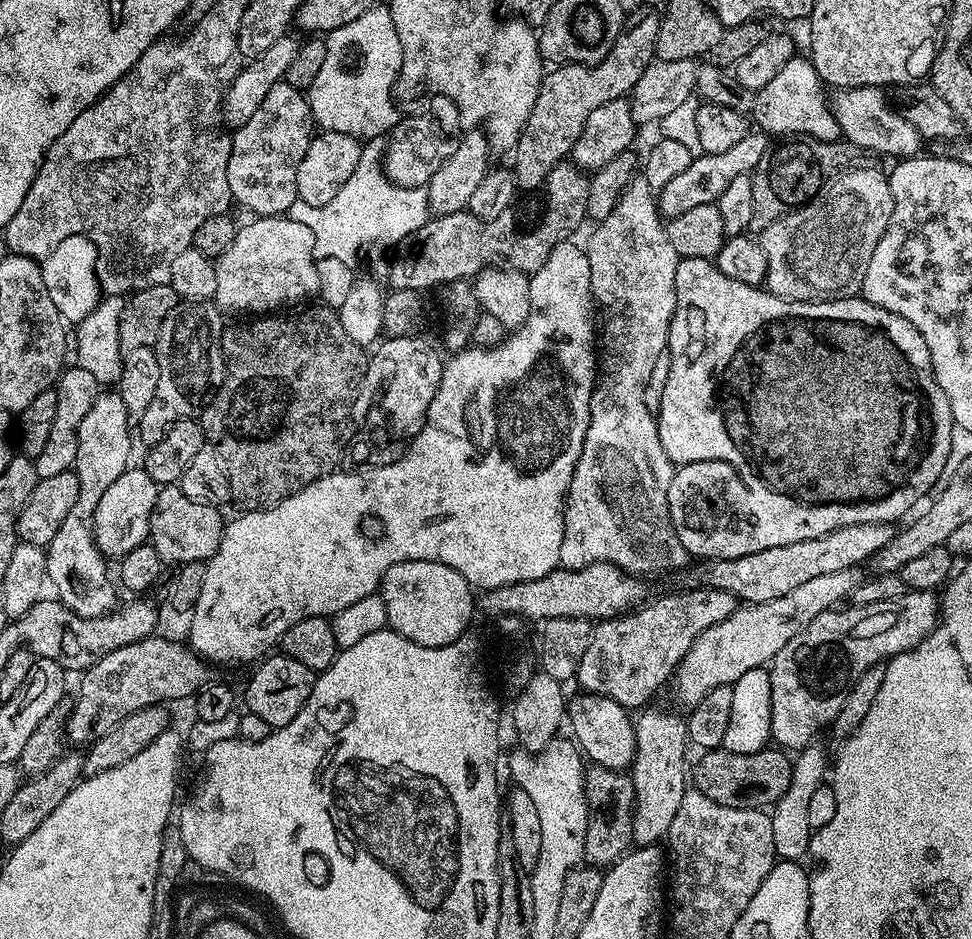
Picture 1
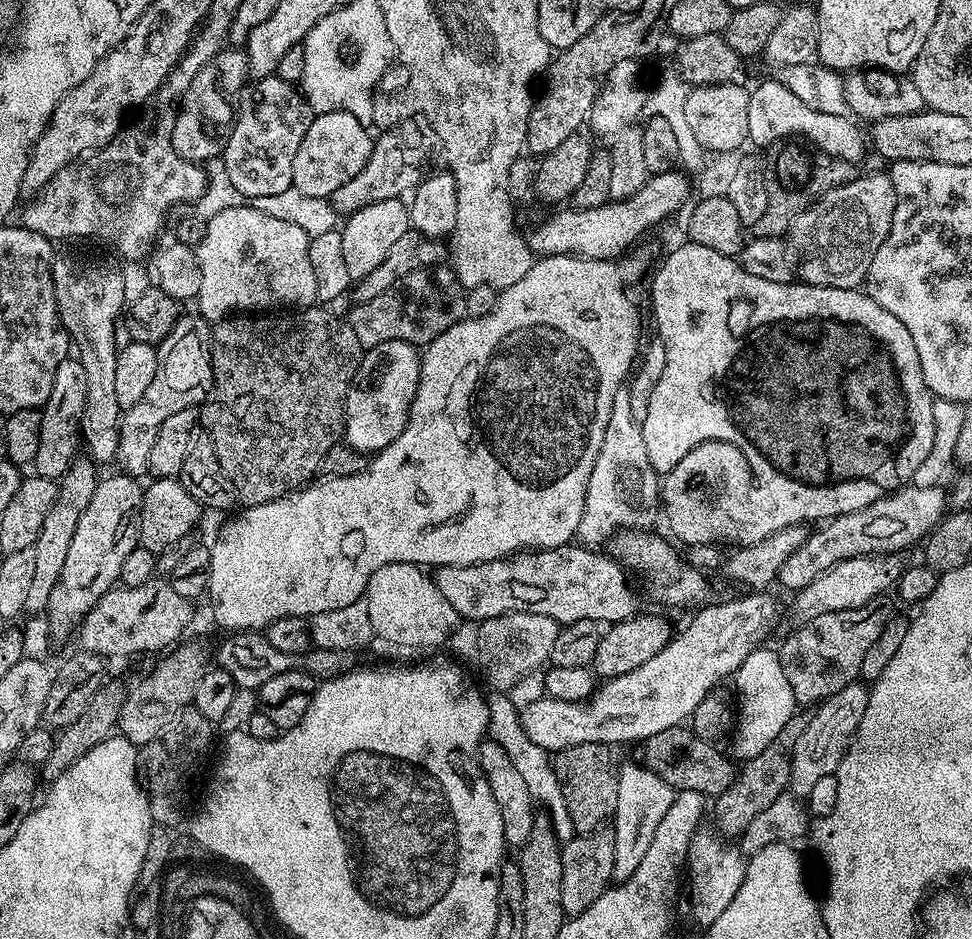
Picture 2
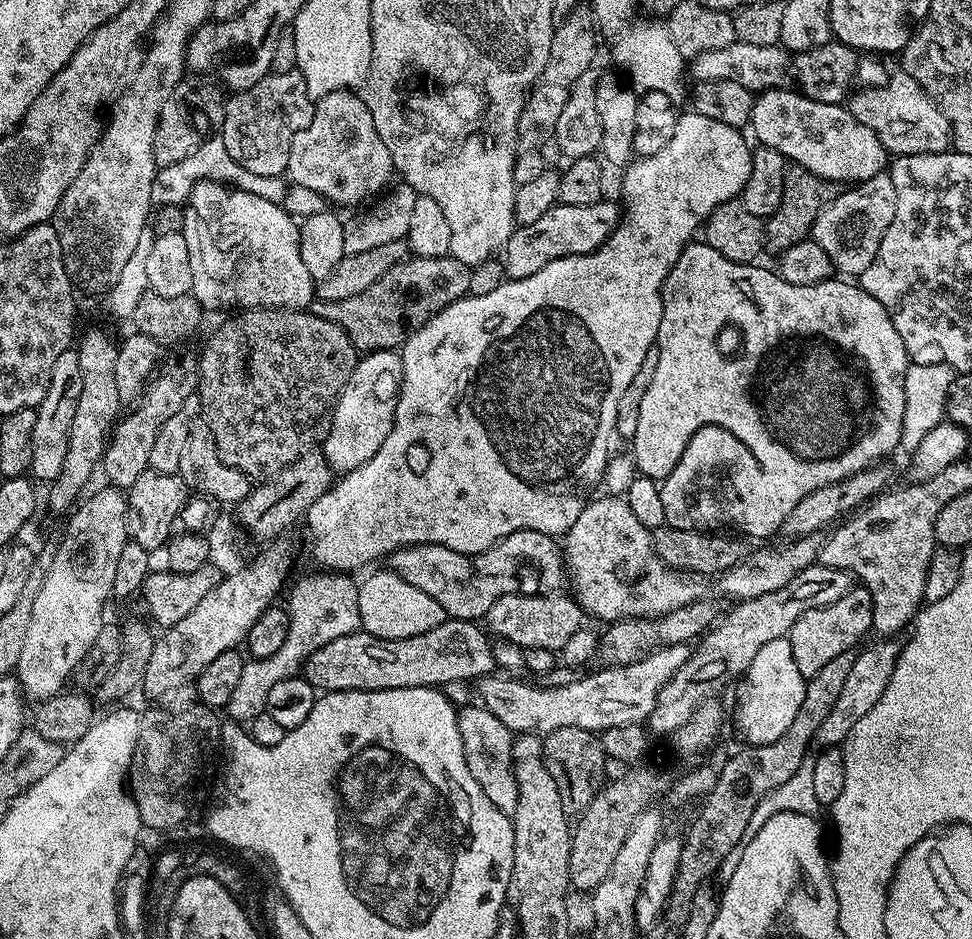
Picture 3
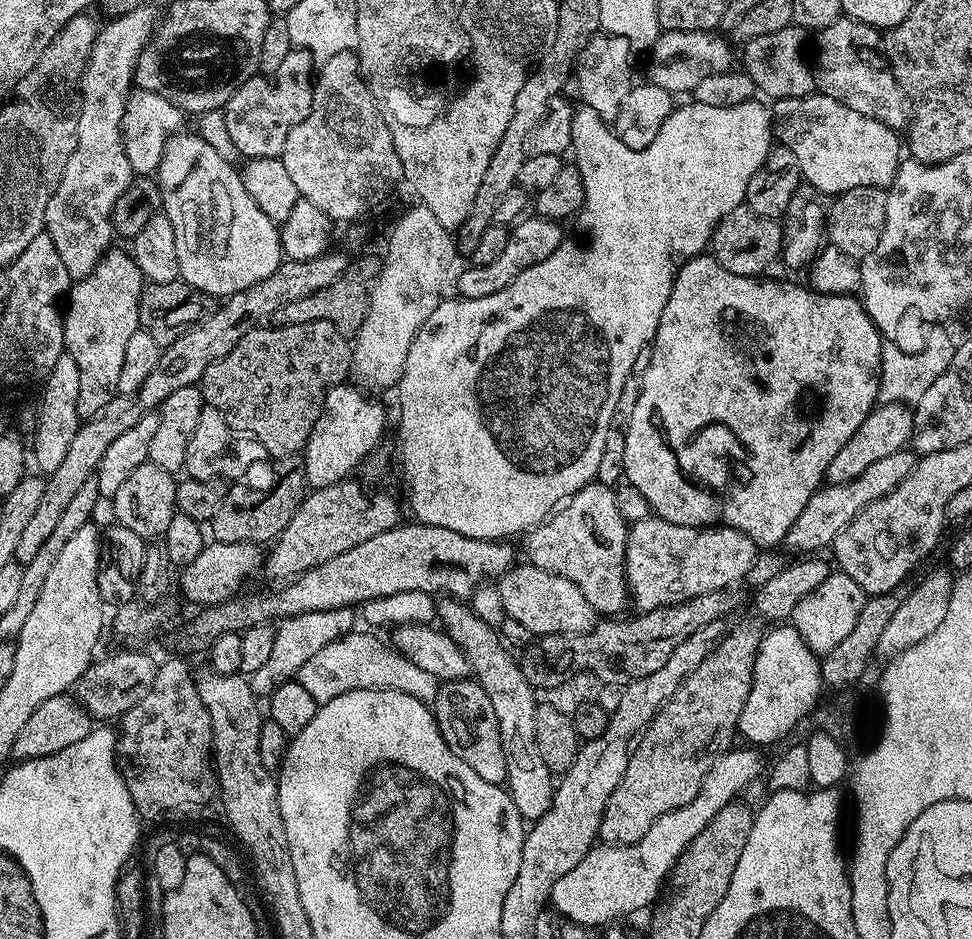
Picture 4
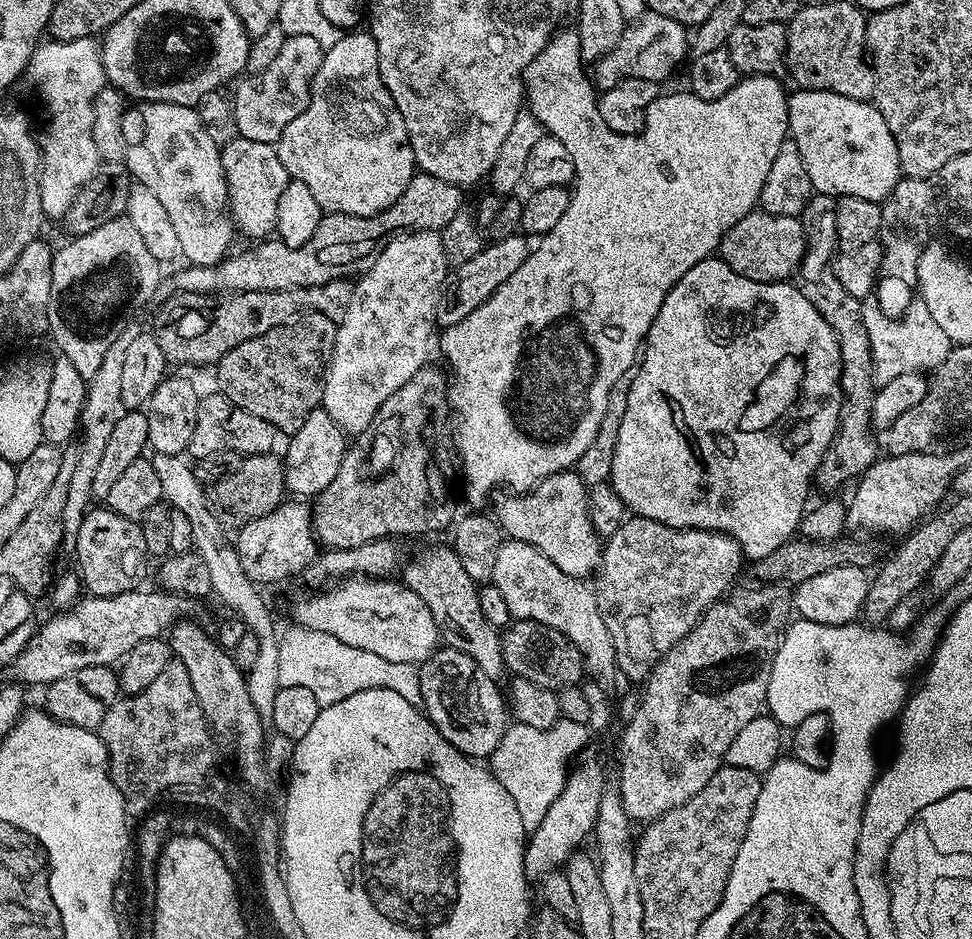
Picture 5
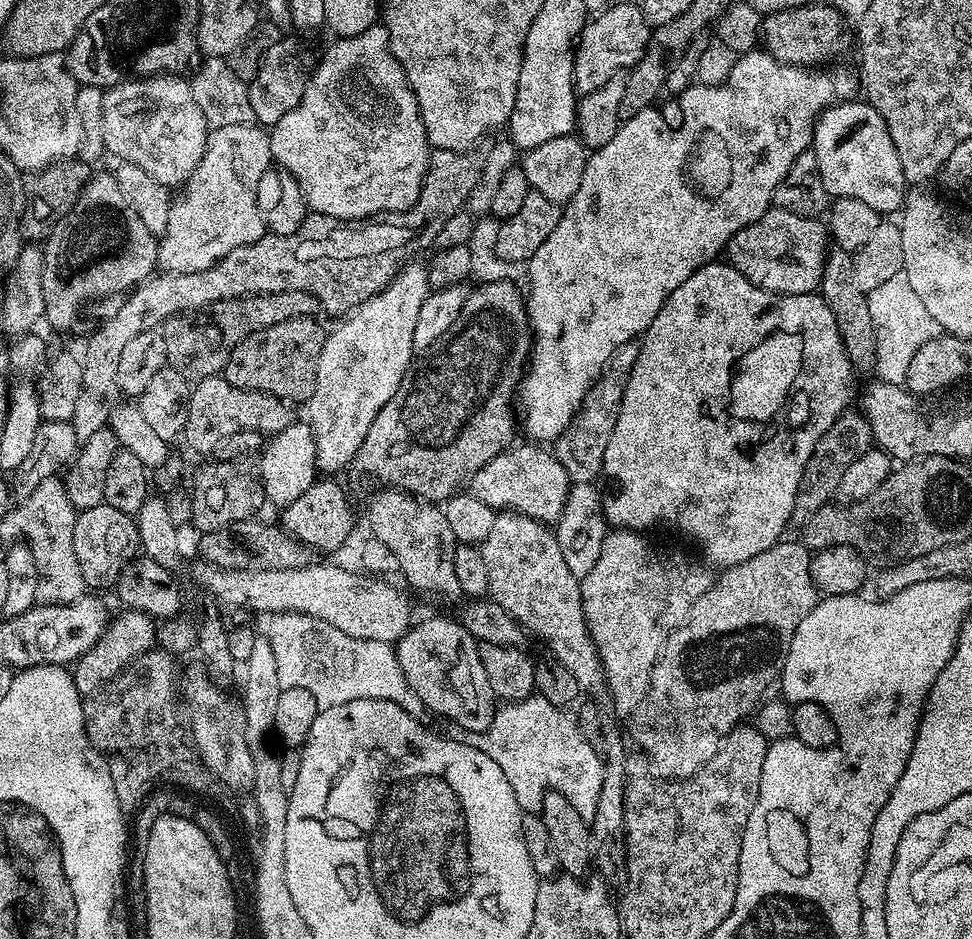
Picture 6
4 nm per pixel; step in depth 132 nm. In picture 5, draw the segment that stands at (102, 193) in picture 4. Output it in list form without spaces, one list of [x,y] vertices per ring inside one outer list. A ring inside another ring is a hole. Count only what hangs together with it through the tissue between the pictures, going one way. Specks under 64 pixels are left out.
[[[91,36],[41,42],[33,50],[22,76],[40,95],[48,115],[40,146],[40,193],[45,217],[59,221],[80,190],[102,168],[98,146],[94,144],[94,102],[106,87],[99,43]]]

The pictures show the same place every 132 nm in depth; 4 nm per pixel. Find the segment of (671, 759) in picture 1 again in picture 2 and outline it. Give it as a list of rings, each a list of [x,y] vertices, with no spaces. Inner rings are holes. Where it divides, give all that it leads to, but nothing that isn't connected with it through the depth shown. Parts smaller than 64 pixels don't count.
[[[643,763],[624,764],[614,776],[614,791],[617,802],[614,815],[611,817],[611,838],[614,846],[613,881],[619,882],[630,878],[634,870],[638,870],[642,858],[646,858],[646,850],[650,850],[650,841],[654,839],[654,830],[662,823],[666,810],[674,802],[676,792],[658,774],[644,767]]]

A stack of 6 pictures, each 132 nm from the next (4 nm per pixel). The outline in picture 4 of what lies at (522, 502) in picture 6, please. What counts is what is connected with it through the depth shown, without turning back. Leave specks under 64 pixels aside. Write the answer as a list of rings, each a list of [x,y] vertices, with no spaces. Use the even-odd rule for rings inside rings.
[[[593,482],[569,496],[548,519],[531,529],[524,548],[531,564],[574,582],[596,613],[612,618],[630,604],[624,575],[629,527],[618,510],[615,491],[607,484]]]

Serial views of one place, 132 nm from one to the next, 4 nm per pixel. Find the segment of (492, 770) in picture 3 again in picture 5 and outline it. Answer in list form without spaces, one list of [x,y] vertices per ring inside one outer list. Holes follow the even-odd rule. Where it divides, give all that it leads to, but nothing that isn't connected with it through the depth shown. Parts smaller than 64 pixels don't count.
[[[447,646],[437,647],[432,657],[419,665],[419,669],[420,693],[424,699],[422,708],[442,738],[446,738],[446,742],[450,742],[463,756],[488,758],[492,755],[510,724],[506,696],[501,689],[500,692],[496,689],[497,681],[487,676],[470,654],[462,654]]]

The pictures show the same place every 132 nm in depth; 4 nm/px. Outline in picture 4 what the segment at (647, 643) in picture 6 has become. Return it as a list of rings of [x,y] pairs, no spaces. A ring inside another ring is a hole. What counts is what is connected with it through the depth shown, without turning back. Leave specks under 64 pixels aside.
[[[650,514],[641,521],[634,521],[628,529],[628,545],[624,559],[624,575],[628,578],[628,595],[640,612],[649,612],[662,606],[681,604],[690,598],[710,594],[719,588],[736,586],[754,566],[758,545],[742,530],[727,526],[705,526],[691,528],[666,522],[661,516]]]

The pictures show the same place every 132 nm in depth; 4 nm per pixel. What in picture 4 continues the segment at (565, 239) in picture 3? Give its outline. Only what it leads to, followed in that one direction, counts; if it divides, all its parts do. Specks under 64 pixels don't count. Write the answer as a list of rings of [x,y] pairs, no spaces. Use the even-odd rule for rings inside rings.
[[[532,214],[521,219],[511,229],[508,245],[506,250],[502,250],[502,255],[486,266],[477,264],[468,266],[468,269],[460,277],[458,277],[459,275],[455,277],[454,288],[456,284],[457,290],[460,291],[457,293],[466,300],[486,298],[486,294],[498,294],[498,290],[510,286],[514,282],[514,278],[518,278],[518,274],[522,274],[522,270],[542,262],[542,258],[550,258],[550,254],[554,254],[554,250],[558,250],[558,246],[566,238],[566,232],[560,228],[563,227],[557,221],[548,220],[544,216]]]

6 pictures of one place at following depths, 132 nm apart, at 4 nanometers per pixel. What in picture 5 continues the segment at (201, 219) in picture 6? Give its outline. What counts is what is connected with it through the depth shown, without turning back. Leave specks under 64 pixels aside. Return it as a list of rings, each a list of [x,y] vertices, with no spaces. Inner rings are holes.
[[[239,134],[220,149],[222,170],[228,187],[228,215],[233,225],[252,238],[268,238],[277,231],[279,200],[287,190],[290,177],[282,166],[275,147],[266,142],[250,142]]]

